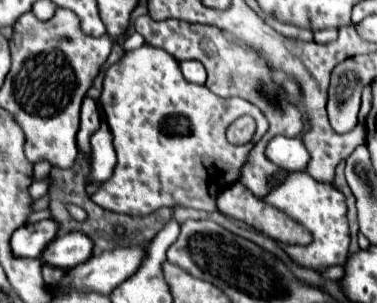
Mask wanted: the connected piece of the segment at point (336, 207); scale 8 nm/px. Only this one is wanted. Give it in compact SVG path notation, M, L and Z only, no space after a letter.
M292 173L282 185L274 187L264 197L264 203L280 209L290 219L302 223L312 233L310 245L278 243L294 261L298 261L298 265L318 271L318 269L346 263L348 245L350 245L350 233L348 233L348 221L346 221L346 203L344 203L344 195L334 185L314 181L310 175Z

